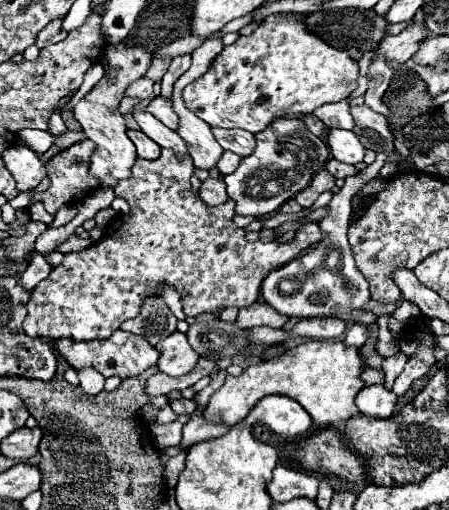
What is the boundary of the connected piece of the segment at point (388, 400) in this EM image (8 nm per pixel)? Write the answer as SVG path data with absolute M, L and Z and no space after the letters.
M369 386L369 416L389 418L393 414L397 396L385 386Z

